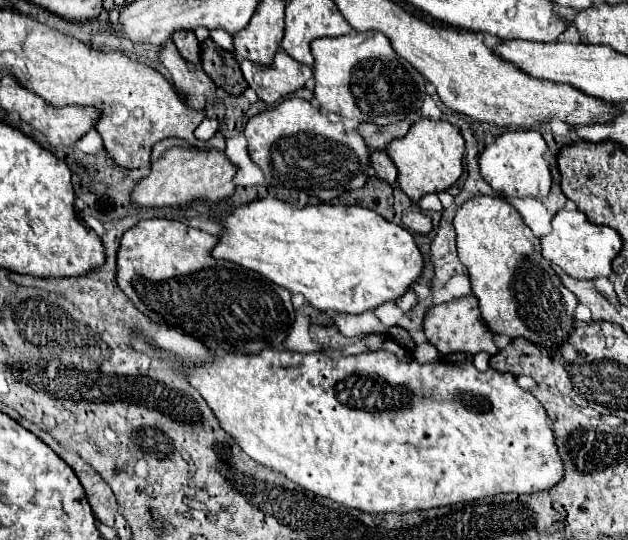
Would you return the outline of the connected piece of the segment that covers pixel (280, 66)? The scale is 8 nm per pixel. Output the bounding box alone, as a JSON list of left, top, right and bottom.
[241,48,313,104]

